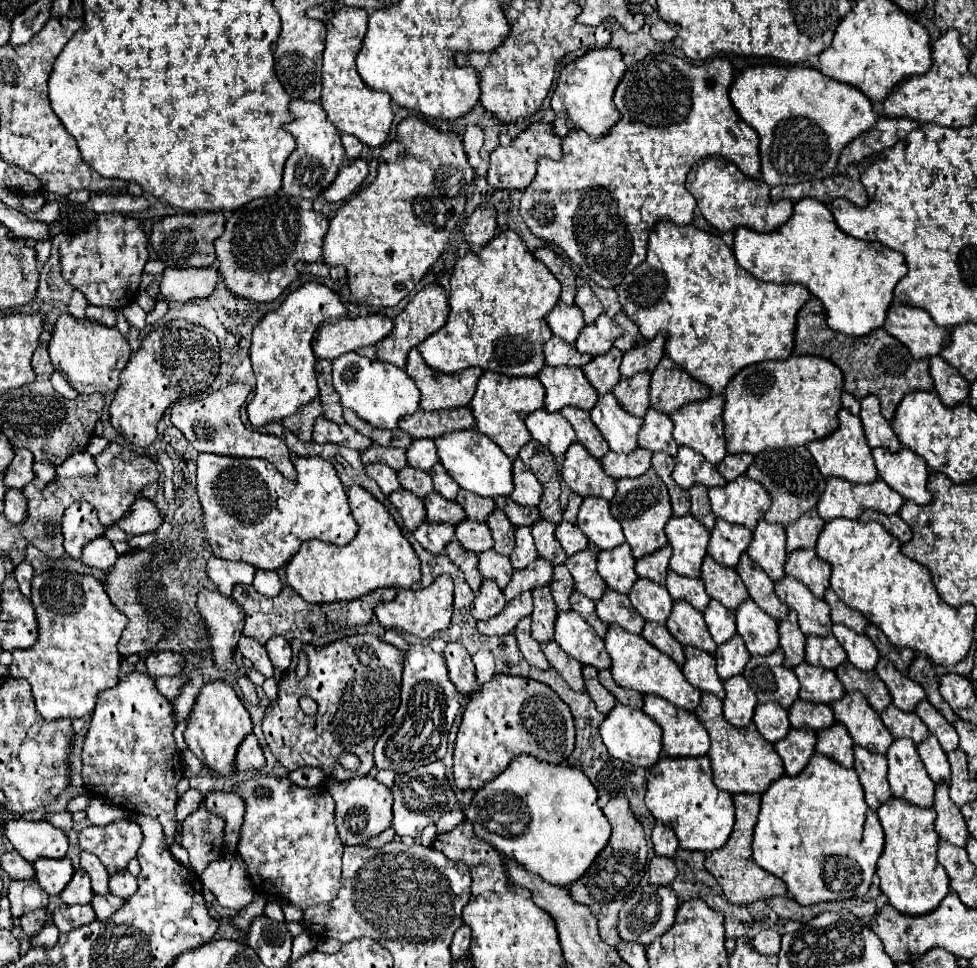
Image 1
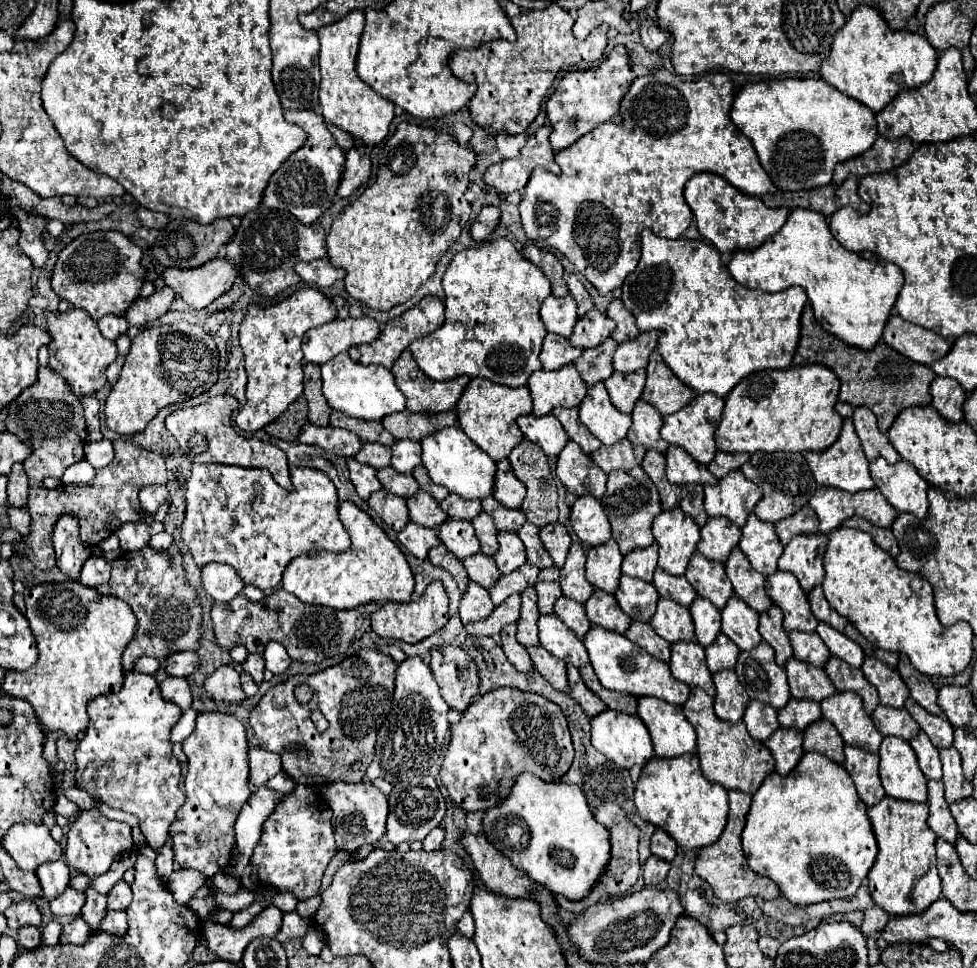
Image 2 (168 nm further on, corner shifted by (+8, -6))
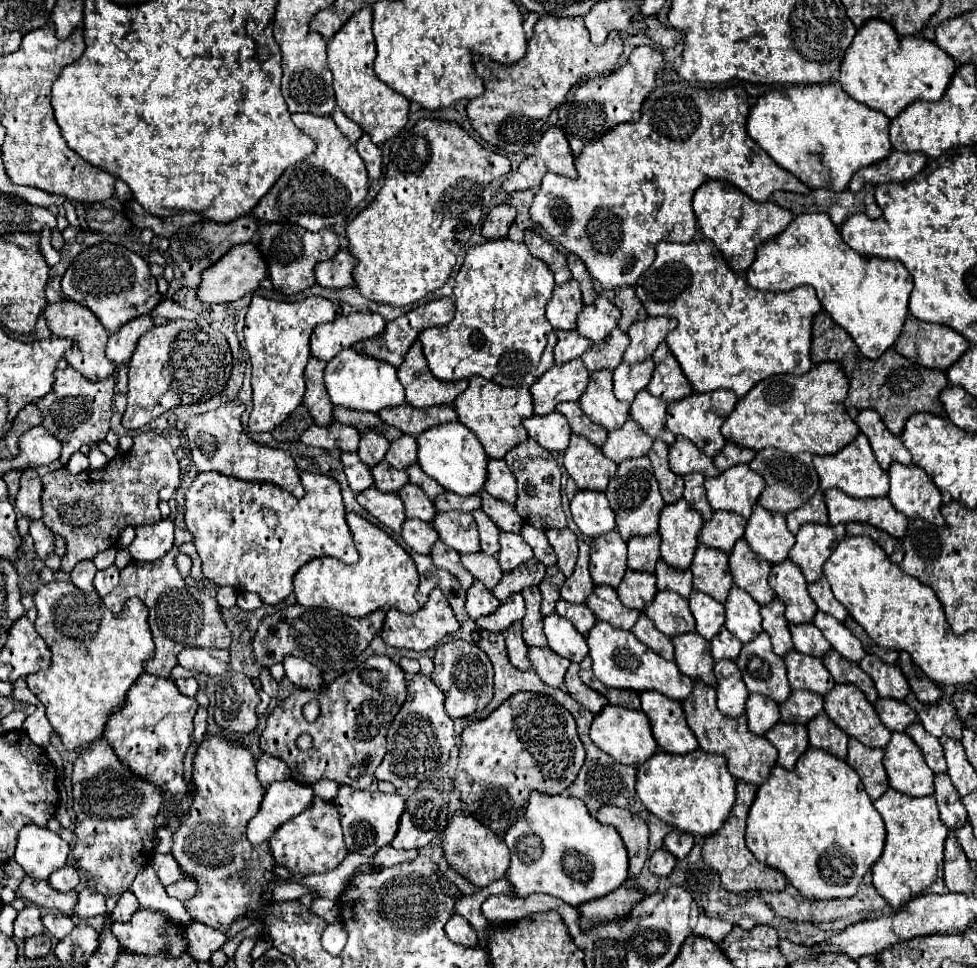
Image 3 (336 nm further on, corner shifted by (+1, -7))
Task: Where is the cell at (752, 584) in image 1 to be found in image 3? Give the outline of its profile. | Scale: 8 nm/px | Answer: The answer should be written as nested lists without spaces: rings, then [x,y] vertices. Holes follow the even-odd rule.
[[[739,539],[735,543],[729,555],[729,567],[735,585],[745,589],[759,605],[771,603],[775,599],[775,591],[767,583],[771,565],[759,555],[755,555],[745,539]]]

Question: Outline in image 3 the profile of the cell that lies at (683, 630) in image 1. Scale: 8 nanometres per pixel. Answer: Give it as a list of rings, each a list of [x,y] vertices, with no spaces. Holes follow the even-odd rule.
[[[659,591],[653,603],[645,607],[645,615],[667,637],[695,631],[695,619],[689,611],[687,599],[673,591]]]

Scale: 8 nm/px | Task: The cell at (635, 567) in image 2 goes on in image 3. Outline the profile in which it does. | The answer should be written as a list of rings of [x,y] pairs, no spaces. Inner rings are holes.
[[[653,533],[649,537],[633,537],[627,543],[627,547],[629,547],[627,567],[633,569],[633,571],[653,573],[657,561],[661,559],[659,545],[661,545],[661,539],[659,539],[657,533]]]

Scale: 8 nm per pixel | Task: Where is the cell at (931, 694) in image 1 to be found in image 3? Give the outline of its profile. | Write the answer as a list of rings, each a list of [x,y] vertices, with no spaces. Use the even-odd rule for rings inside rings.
[[[901,651],[899,667],[921,703],[937,703],[937,699],[941,699],[941,695],[943,695],[941,687],[937,683],[933,683],[931,679],[925,679],[925,675],[921,675],[921,671],[917,671],[917,667],[913,667],[913,661],[909,659],[907,651]]]

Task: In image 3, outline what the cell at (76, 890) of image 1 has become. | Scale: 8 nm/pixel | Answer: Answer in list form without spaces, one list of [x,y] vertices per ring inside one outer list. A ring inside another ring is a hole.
[[[83,887],[79,891],[79,899],[77,899],[77,907],[73,911],[73,919],[89,919],[95,915],[103,915],[105,913],[105,897],[97,891],[93,891],[91,887]]]

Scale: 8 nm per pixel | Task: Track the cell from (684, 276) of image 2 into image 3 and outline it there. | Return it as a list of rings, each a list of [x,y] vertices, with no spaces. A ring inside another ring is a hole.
[[[661,241],[657,243],[657,257],[653,261],[653,265],[639,277],[639,281],[635,283],[635,293],[639,297],[639,301],[643,303],[643,307],[647,309],[647,315],[649,317],[659,317],[659,315],[667,315],[667,317],[673,317],[677,319],[677,329],[671,331],[665,341],[671,349],[671,353],[675,355],[675,359],[679,361],[685,377],[689,379],[691,387],[697,391],[697,393],[711,393],[711,391],[717,391],[717,389],[729,389],[733,391],[739,399],[745,395],[745,391],[749,391],[749,387],[753,387],[755,383],[759,383],[761,379],[767,379],[771,375],[779,375],[779,373],[791,373],[791,375],[801,375],[801,373],[807,373],[811,369],[811,357],[809,357],[809,349],[811,349],[811,323],[813,323],[813,317],[815,313],[821,309],[821,303],[813,291],[813,287],[795,287],[791,291],[785,291],[785,293],[765,293],[765,291],[757,291],[753,287],[749,287],[749,283],[745,281],[743,273],[733,273],[729,269],[729,265],[725,265],[725,259],[723,255],[719,253],[719,249],[715,247],[713,241],[691,241],[691,243],[669,243],[669,241]]]

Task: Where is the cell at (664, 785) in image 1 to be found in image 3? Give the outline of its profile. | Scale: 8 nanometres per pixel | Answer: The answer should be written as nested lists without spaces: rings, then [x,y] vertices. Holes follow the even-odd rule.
[[[695,749],[687,755],[657,751],[637,769],[637,795],[643,805],[663,823],[703,839],[721,829],[725,819],[729,819],[735,801],[735,785],[737,781],[727,771],[725,759],[705,753],[703,749]]]

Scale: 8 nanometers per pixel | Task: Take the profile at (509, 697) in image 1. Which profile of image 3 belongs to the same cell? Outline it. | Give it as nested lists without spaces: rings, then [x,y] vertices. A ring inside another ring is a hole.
[[[515,693],[503,705],[499,705],[485,719],[473,721],[461,733],[459,745],[459,765],[455,769],[453,783],[461,791],[461,801],[467,809],[495,833],[501,833],[515,823],[527,807],[529,791],[537,789],[543,793],[563,793],[577,777],[583,765],[583,743],[577,735],[577,725],[573,715],[561,707],[549,695],[537,693]]]

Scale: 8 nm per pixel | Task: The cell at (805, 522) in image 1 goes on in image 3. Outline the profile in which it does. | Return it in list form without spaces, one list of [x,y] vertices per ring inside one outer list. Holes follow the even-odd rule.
[[[817,491],[803,507],[787,515],[787,529],[793,535],[797,535],[799,527],[805,523],[819,523],[819,525],[827,523],[827,507],[823,501],[823,491]]]

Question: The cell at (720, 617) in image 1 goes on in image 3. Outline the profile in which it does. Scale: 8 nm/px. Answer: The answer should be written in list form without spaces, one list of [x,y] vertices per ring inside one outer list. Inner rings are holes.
[[[693,591],[689,599],[689,607],[697,621],[697,633],[707,641],[711,641],[713,635],[717,635],[717,631],[723,627],[725,621],[723,605],[705,593]]]

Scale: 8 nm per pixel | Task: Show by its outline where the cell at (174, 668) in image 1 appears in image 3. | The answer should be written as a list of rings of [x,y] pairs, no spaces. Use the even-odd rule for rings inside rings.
[[[183,649],[179,653],[179,665],[189,671],[199,671],[205,675],[223,675],[227,669],[229,651],[225,649]]]

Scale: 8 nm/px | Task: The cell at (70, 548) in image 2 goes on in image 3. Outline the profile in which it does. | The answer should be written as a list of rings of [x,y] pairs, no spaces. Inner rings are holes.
[[[81,561],[75,565],[71,571],[71,583],[79,587],[81,591],[93,591],[93,575],[95,575],[95,565],[91,561]]]

